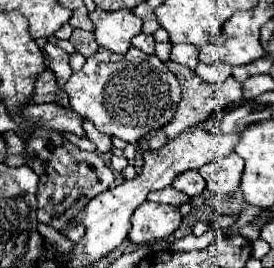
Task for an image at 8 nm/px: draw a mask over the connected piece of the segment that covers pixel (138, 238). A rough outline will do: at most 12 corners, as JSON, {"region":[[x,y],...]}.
{"region":[[144,202],[132,216],[134,244],[164,240],[180,226],[176,206]]}

